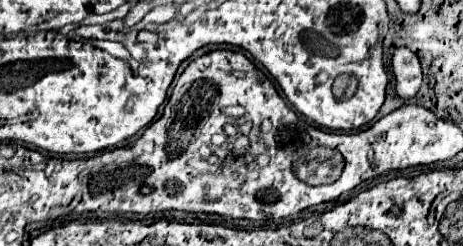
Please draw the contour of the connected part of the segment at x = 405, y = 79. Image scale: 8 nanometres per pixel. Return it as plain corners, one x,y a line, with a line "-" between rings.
400,47
394,51
392,69
394,69
394,77
396,77
398,97
412,99
422,85
422,71
420,71
418,57
410,49

